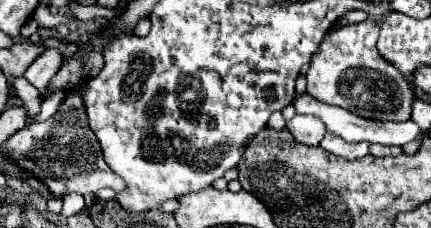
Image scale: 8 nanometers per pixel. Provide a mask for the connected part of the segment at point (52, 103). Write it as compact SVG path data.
M55 92L55 96L49 96L43 104L41 104L41 112L37 114L37 120L31 120L31 122L43 122L43 120L47 120L47 118L51 118L55 112L57 112L57 108L59 108L59 104L63 102L63 96L65 96L65 92Z

